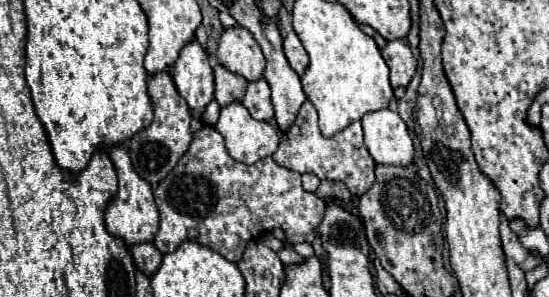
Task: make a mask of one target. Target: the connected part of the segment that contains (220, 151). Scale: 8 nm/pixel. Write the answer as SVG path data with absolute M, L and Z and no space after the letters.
M213 127L193 133L189 151L157 185L155 203L159 209L159 231L153 243L163 255L191 241L217 251L231 263L241 259L247 241L253 239L251 231L263 233L281 227L291 243L311 243L325 213L325 201L301 187L301 173L277 167L271 157L261 159L253 167L233 161L223 137Z

